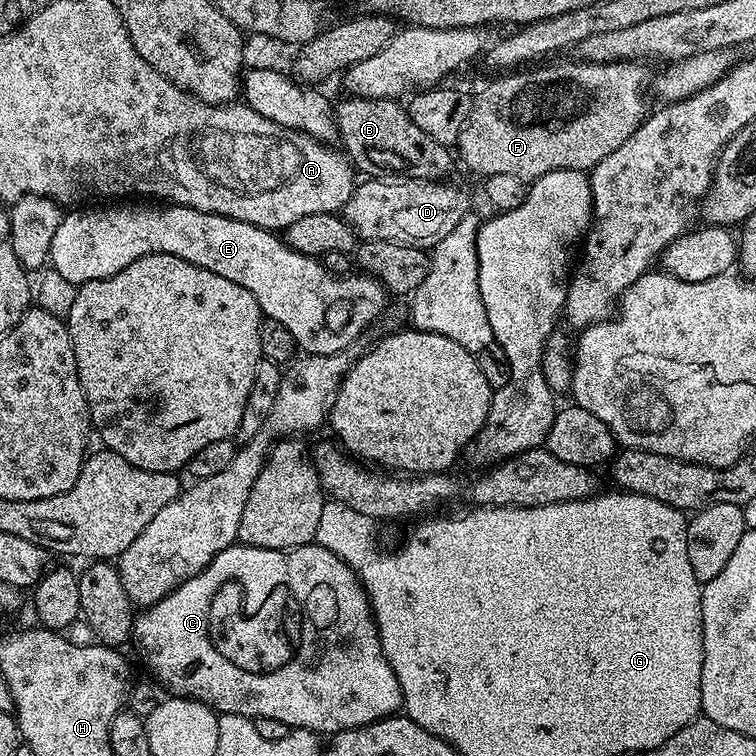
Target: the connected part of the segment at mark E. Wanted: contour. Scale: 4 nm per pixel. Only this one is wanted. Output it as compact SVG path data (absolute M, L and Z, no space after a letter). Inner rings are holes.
M112 202L109 208L80 206L61 215L58 230L54 230L54 242L50 242L48 258L50 266L58 270L66 282L79 286L91 280L110 278L146 254L174 254L194 266L222 274L222 278L230 278L230 282L238 282L238 286L246 286L246 290L254 294L261 313L274 318L274 322L282 322L282 326L290 330L297 349L309 356L329 356L353 347L357 343L355 340L367 330L368 324L374 323L384 312L386 293L373 276L333 274L317 257L295 252L275 231L238 222L234 218L199 212L183 204L161 206L156 202L128 203L132 202Z

